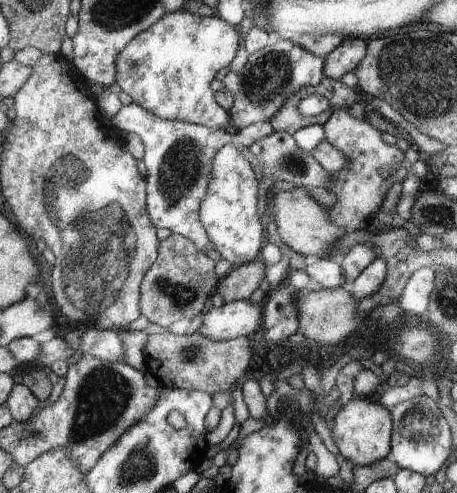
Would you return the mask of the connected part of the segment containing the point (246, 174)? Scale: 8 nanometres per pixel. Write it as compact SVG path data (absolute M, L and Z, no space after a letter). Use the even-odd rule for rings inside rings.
M228 144L216 154L212 164L212 178L199 210L200 222L212 240L214 249L233 266L254 262L267 242L258 210L258 185L254 170L240 152L239 146Z

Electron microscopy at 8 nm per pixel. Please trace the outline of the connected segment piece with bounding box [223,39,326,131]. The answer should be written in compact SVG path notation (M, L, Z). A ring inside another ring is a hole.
M290 39L273 40L265 48L250 54L242 70L224 76L223 86L234 94L234 104L229 111L230 124L224 128L241 131L252 123L269 122L294 92L318 86L326 78L325 68L324 57L304 50Z

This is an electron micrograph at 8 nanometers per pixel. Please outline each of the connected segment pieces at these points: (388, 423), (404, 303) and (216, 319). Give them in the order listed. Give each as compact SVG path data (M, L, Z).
M352 397L348 404L336 412L334 428L331 430L339 454L353 465L361 466L372 465L389 457L392 449L392 420L384 406L365 400L364 397Z
M432 267L420 268L408 278L398 302L402 311L414 317L425 315L430 296L434 291L434 278L435 270Z
M236 300L220 308L212 308L204 318L197 331L212 340L231 340L249 336L259 326L265 325L265 314L262 304L247 300Z

